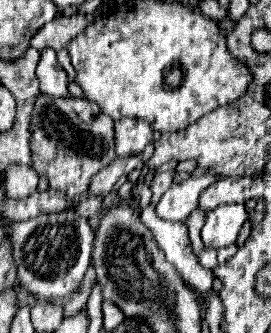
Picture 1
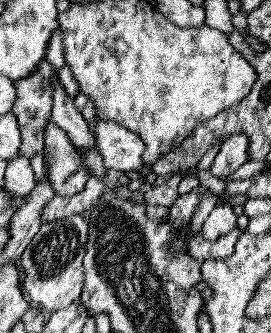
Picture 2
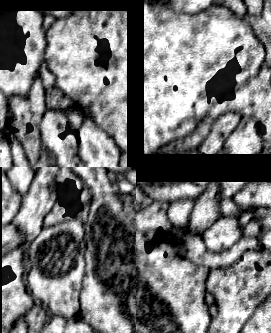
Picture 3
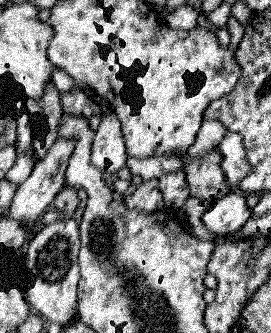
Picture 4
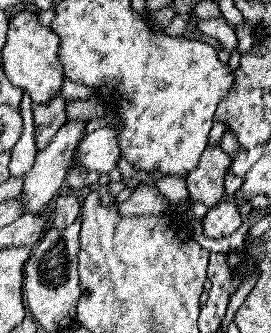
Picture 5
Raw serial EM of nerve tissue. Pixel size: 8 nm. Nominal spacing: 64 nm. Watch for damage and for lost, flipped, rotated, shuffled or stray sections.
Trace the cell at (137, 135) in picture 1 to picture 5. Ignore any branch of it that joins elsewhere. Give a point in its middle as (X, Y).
(99, 152)

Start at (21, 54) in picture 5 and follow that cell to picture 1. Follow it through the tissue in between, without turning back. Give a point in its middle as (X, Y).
(5, 36)

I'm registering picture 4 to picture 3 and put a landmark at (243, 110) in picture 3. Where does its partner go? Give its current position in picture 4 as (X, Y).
(227, 125)

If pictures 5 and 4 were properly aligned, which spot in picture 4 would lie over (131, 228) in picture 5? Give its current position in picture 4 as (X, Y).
(133, 228)

